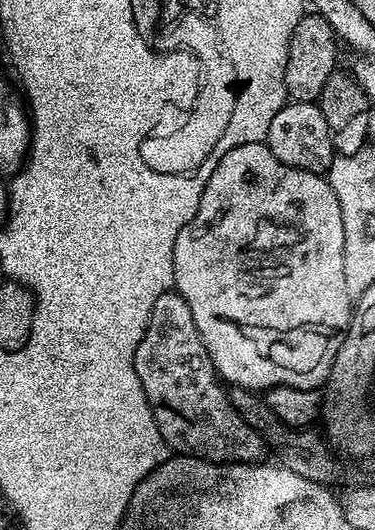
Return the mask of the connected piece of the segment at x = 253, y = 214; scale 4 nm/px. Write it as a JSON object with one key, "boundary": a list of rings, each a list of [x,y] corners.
{"boundary":[[[257,141],[227,148],[214,166],[216,167],[211,171],[210,178],[207,176],[202,186],[196,215],[192,215],[190,222],[176,235],[173,288],[182,296],[184,303],[188,303],[206,354],[210,356],[210,362],[214,364],[223,382],[251,391],[265,391],[274,385],[318,389],[330,376],[334,354],[338,352],[340,338],[350,327],[352,316],[352,296],[345,283],[344,273],[344,219],[340,215],[336,191],[332,191],[325,176],[285,165],[280,159],[276,159],[276,155],[272,155],[268,146]]]}

